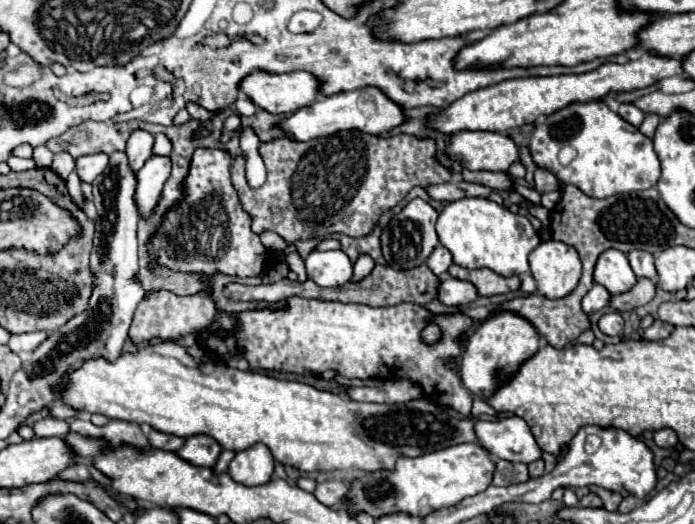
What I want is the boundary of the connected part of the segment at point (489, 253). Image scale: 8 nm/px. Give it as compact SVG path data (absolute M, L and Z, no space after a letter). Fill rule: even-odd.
M461 198L449 202L437 220L439 242L451 252L453 262L467 268L489 268L499 276L519 276L529 270L527 256L539 246L539 234L527 216L513 214L487 198Z

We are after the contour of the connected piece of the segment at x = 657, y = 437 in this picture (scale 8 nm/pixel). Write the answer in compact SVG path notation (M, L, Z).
M661 428L661 430L657 430L657 432L653 434L653 440L655 440L655 444L661 446L661 448L671 448L671 446L677 444L677 434L675 434L671 428Z

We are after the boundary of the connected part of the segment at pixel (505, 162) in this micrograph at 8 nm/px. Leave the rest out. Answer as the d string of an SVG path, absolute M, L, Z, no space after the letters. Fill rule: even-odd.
M457 132L451 136L445 152L467 170L505 172L519 160L515 142L499 132Z

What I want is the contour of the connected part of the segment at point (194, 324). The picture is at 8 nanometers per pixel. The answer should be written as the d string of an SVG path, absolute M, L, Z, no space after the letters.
M159 292L159 294L151 294L145 296L145 300L139 304L133 324L131 324L131 340L135 344L147 342L151 338L163 338L163 340L177 340L181 336L187 336L191 332L195 332L197 328L207 326L209 322L213 322L217 310L211 298L207 298L205 294L197 294L197 296L185 296L179 298L171 292Z

